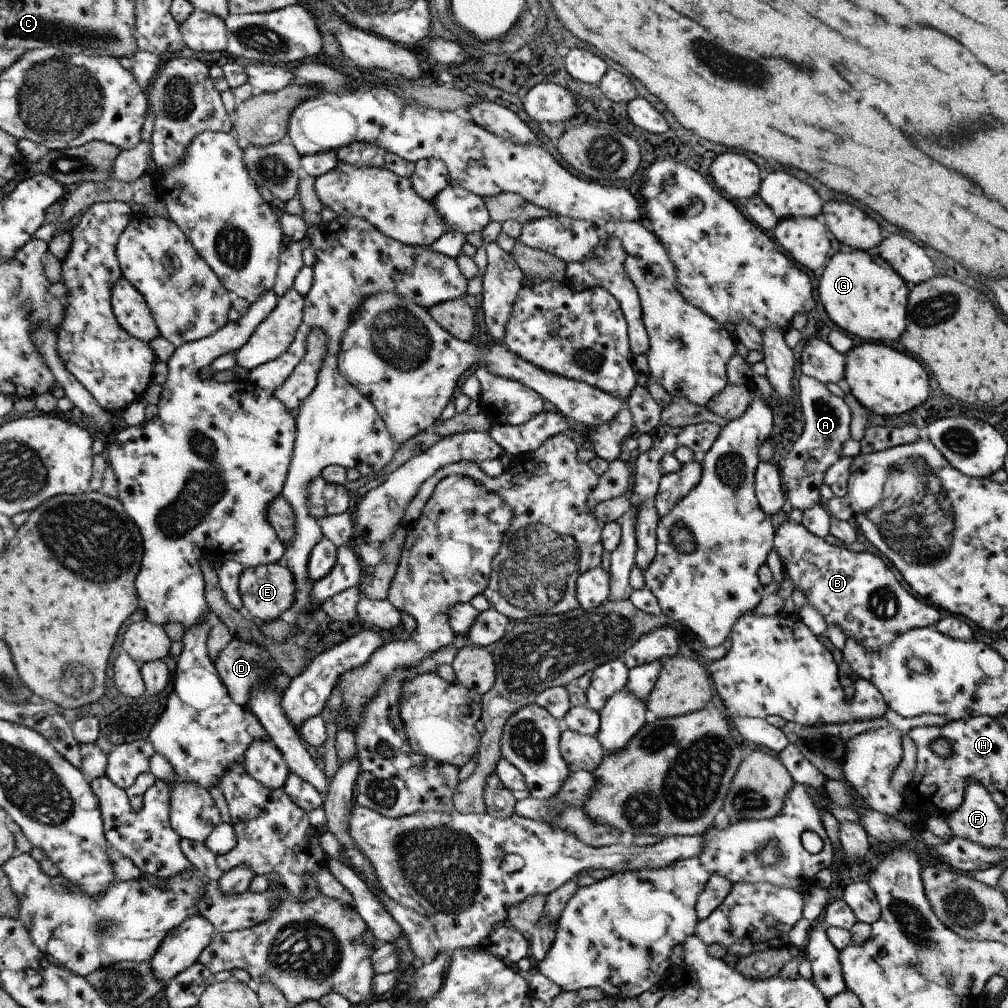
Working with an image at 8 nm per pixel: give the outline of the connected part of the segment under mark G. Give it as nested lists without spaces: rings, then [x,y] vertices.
[[[867,251],[833,253],[826,270],[819,276],[818,298],[824,305],[830,320],[850,334],[862,338],[866,342],[883,343],[894,342],[902,337],[907,328],[907,305],[910,286],[896,275],[896,272],[879,255],[871,256]]]

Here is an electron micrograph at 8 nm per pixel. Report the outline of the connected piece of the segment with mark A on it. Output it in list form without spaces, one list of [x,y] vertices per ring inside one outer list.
[[[807,375],[800,376],[798,382],[800,383],[798,398],[805,424],[801,436],[797,438],[792,450],[786,456],[780,472],[788,509],[799,509],[804,512],[816,504],[824,508],[827,505],[826,501],[820,499],[819,489],[824,483],[824,474],[828,468],[841,459],[842,444],[851,440],[849,432],[851,410],[844,400],[830,392],[824,383]]]

